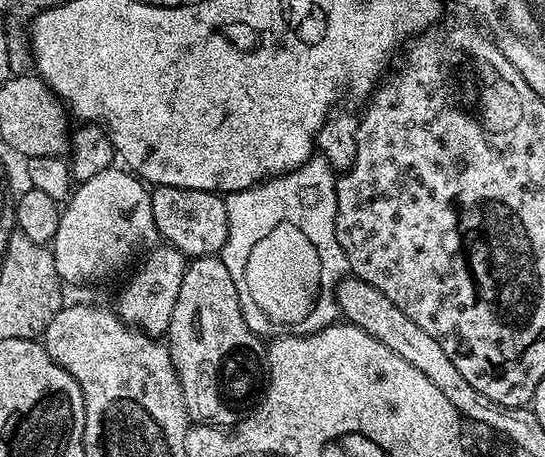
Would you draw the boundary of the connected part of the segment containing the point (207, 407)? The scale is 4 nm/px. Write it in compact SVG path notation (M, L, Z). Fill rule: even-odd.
M203 255L188 260L183 285L179 285L179 297L175 297L175 309L171 313L167 346L177 370L179 385L183 389L185 410L194 424L229 425L234 422L235 415L230 404L221 399L219 376L223 370L221 362L232 353L233 347L239 346L240 343L249 343L253 339L253 331L241 312L241 299L243 303L242 292L238 291L231 273L227 273L227 265L218 256Z

